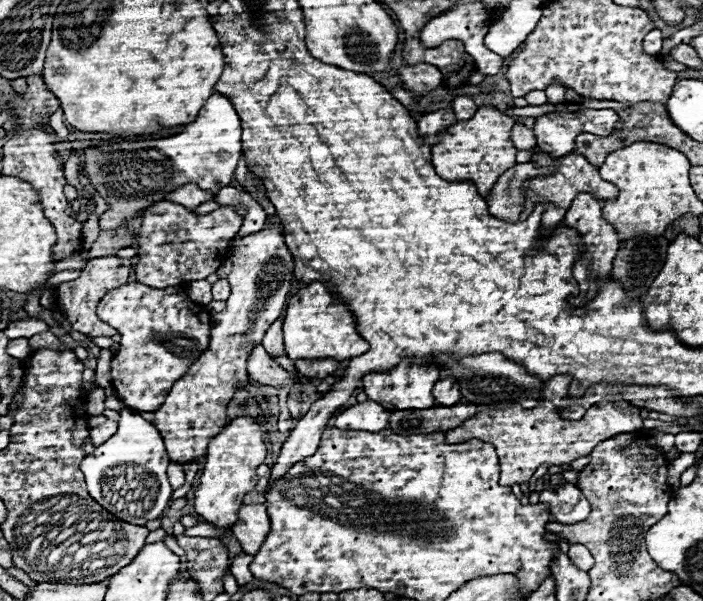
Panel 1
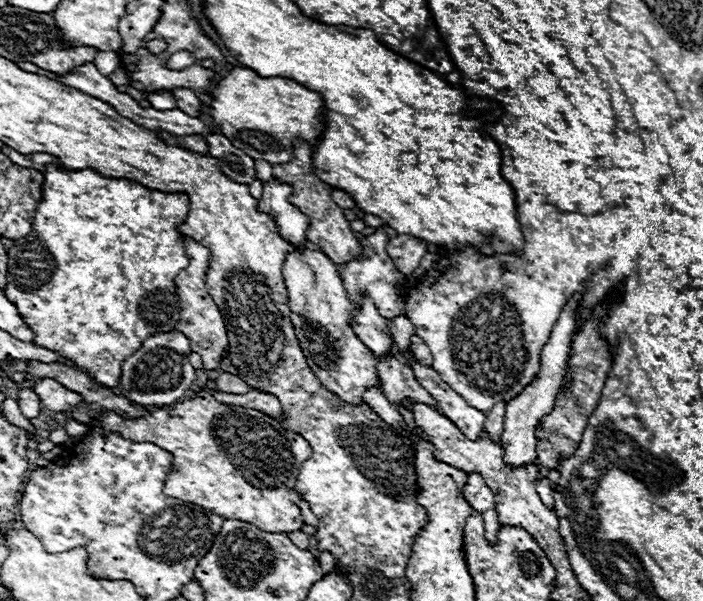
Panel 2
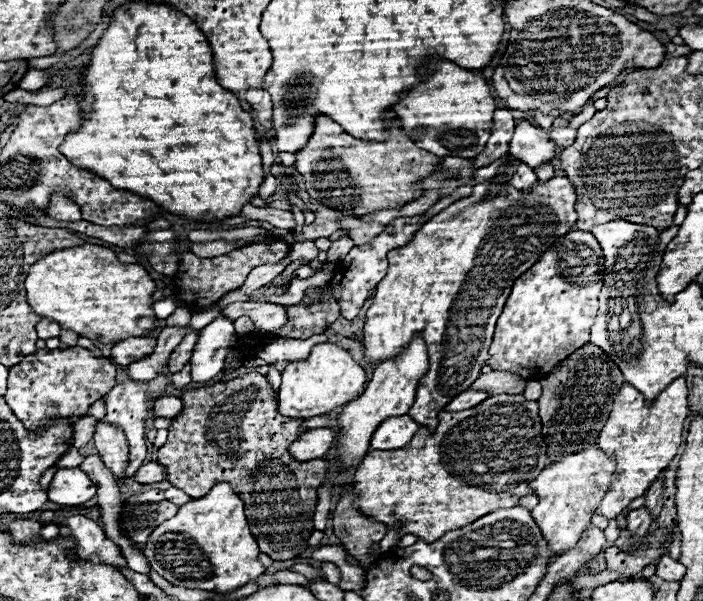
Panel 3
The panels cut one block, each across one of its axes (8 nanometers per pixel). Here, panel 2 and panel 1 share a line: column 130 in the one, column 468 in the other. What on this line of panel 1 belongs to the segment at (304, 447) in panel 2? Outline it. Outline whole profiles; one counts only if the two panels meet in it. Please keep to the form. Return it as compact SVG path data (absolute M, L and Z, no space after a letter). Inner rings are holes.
M600 402L594 404L582 420L564 420L560 418L554 404L542 404L536 408L506 408L506 410L482 410L476 412L470 420L462 422L454 430L446 432L446 444L456 444L464 440L478 438L490 442L498 450L500 458L500 484L512 486L522 484L532 478L540 464L564 466L576 458L588 456L592 448L616 434L628 434L642 430L640 408L628 402Z

